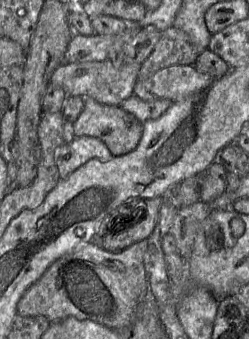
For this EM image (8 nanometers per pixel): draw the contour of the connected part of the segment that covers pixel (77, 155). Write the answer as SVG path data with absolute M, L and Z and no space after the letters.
M82 136L69 143L64 142L56 151L56 166L59 178L67 178L76 169L93 158L105 162L112 157L106 144L96 137Z

